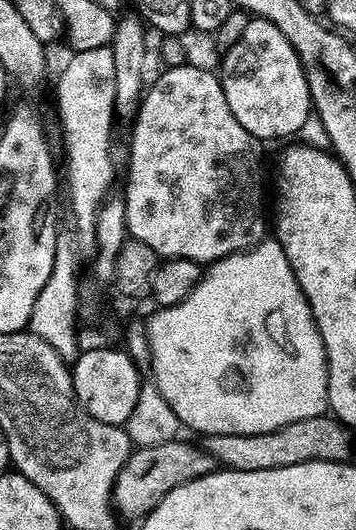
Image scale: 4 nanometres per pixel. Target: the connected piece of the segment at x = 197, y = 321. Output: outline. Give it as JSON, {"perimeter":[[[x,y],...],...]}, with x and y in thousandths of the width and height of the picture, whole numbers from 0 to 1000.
{"perimeter":[[[744,447],[722,464],[705,464],[694,475],[652,479],[643,487],[618,487],[593,496],[565,515],[562,534],[511,566],[486,577],[466,577],[435,587],[410,600],[413,634],[419,642],[427,698],[421,711],[438,721],[444,740],[463,749],[469,762],[489,774],[508,806],[553,811],[562,823],[579,819],[722,819],[725,815],[770,815],[803,800],[826,800],[826,792],[871,792],[871,785],[921,781],[921,674],[904,649],[899,621],[876,594],[871,574],[815,506],[815,491],[803,491],[803,475],[772,447]]]}

